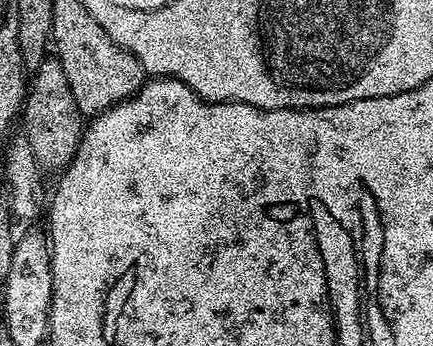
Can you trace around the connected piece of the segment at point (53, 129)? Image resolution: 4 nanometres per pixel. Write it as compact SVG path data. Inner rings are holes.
M47 56L33 74L27 99L20 114L21 132L26 135L41 168L46 171L65 169L80 147L83 128L84 115L76 107L63 65L55 56Z

